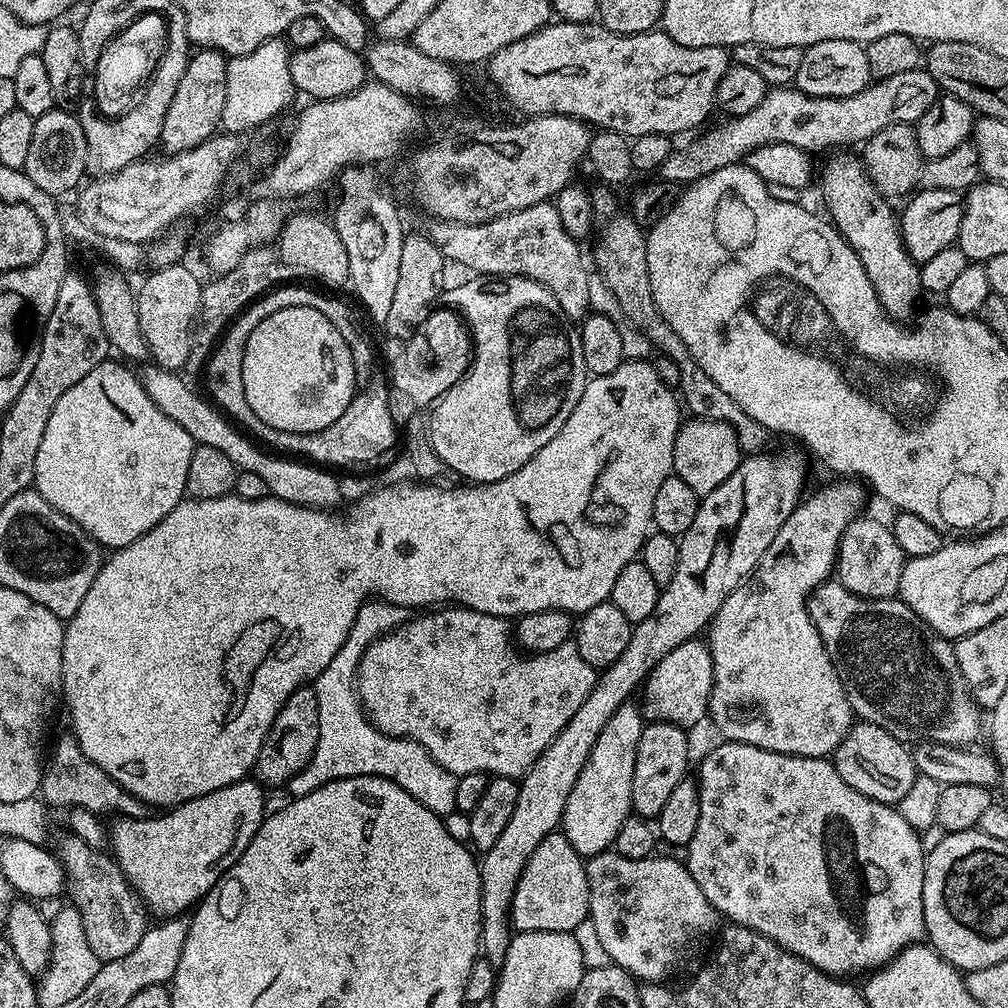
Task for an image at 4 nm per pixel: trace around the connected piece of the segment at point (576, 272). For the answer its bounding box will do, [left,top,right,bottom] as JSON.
[426,202,590,322]

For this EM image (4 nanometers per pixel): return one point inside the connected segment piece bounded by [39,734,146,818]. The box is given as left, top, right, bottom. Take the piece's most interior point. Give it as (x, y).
(70, 780)

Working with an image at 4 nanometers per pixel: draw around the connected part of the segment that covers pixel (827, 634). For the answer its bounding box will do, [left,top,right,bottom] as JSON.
[808,578,982,746]

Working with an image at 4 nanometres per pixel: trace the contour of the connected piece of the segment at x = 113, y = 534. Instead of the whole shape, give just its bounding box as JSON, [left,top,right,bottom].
[34,358,194,550]

